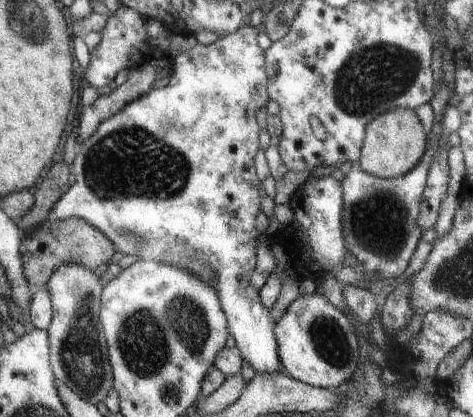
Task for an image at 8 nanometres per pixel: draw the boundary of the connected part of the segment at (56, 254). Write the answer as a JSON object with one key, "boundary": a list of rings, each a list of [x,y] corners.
{"boundary":[[[77,217],[55,221],[45,219],[36,228],[37,230],[22,237],[21,248],[19,248],[24,277],[31,286],[35,286],[35,289],[45,287],[52,270],[60,264],[81,263],[83,266],[95,269],[114,252],[114,245],[100,230]]]}

